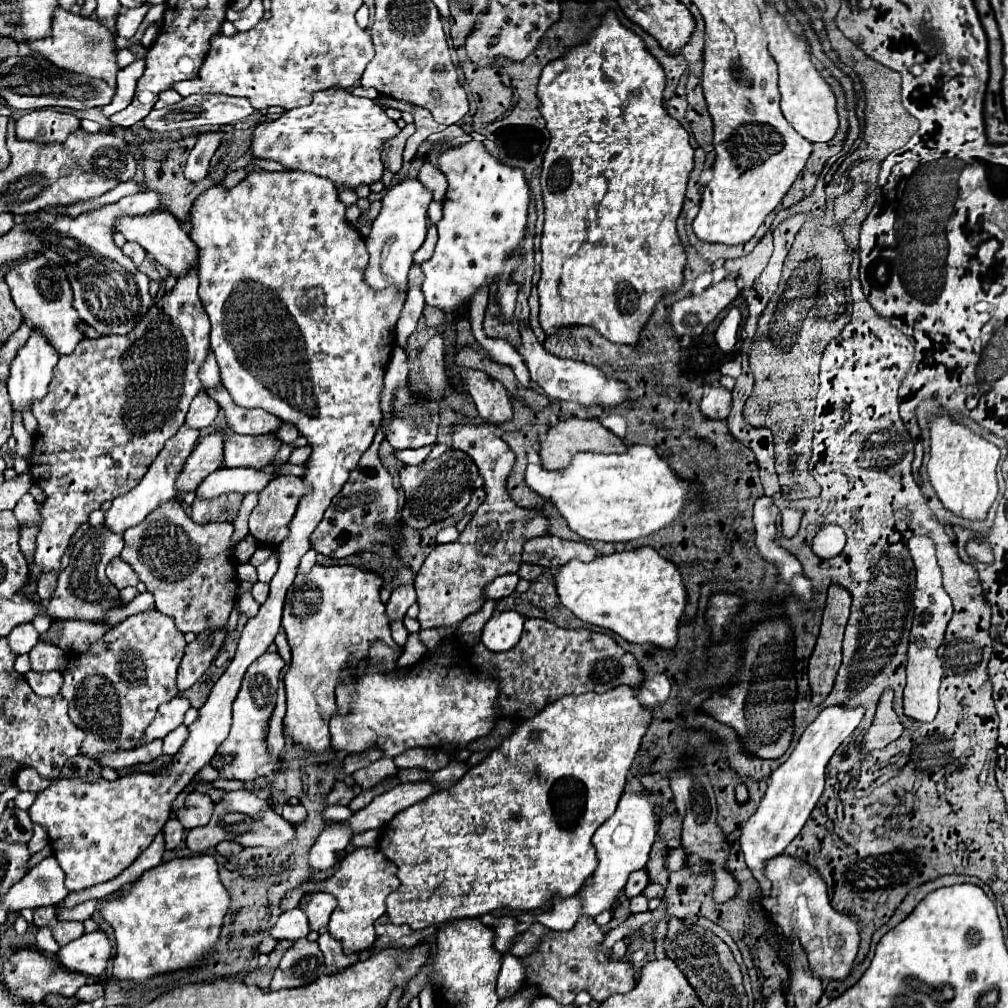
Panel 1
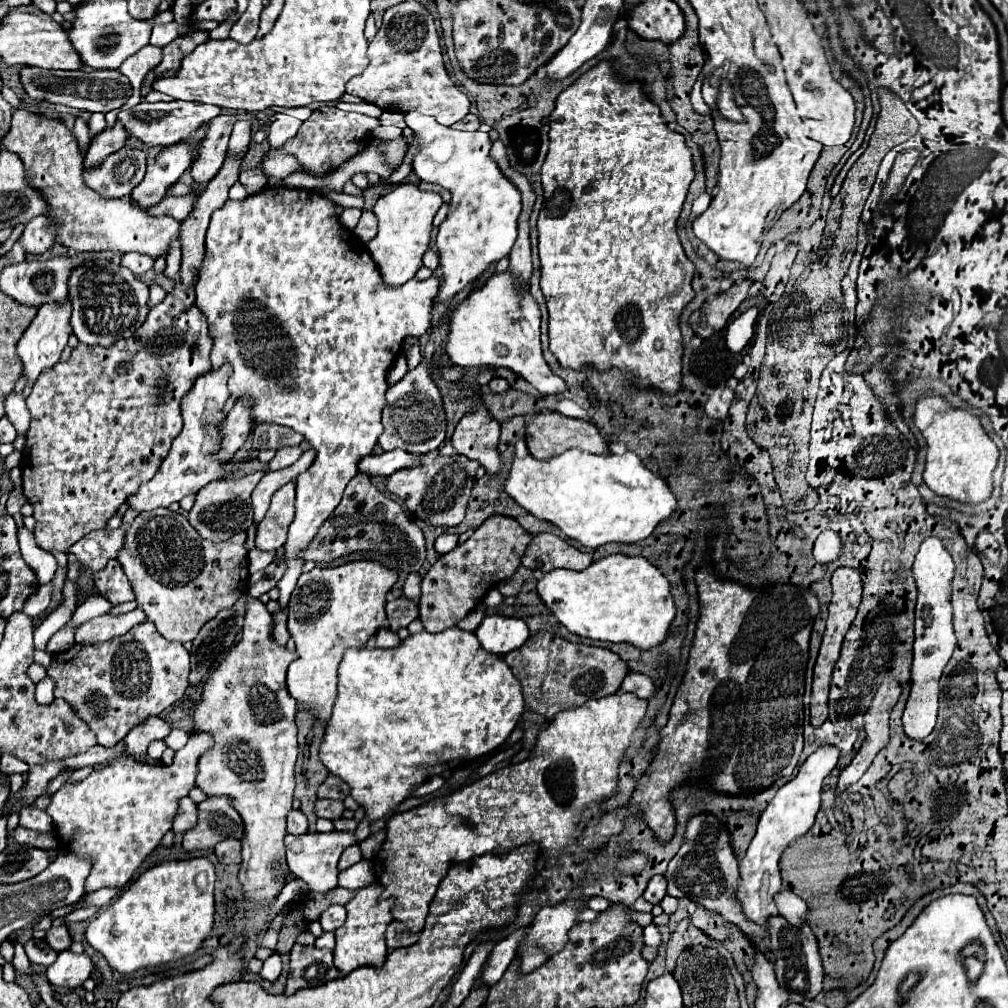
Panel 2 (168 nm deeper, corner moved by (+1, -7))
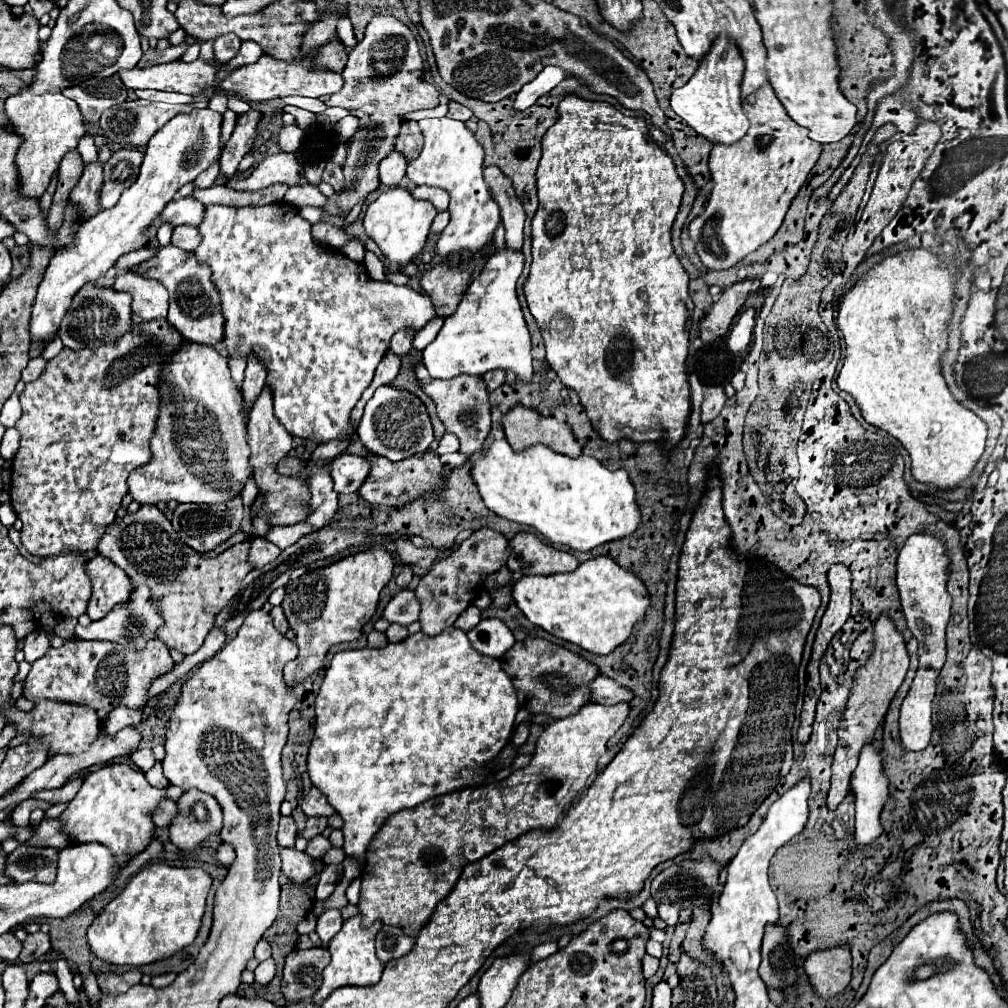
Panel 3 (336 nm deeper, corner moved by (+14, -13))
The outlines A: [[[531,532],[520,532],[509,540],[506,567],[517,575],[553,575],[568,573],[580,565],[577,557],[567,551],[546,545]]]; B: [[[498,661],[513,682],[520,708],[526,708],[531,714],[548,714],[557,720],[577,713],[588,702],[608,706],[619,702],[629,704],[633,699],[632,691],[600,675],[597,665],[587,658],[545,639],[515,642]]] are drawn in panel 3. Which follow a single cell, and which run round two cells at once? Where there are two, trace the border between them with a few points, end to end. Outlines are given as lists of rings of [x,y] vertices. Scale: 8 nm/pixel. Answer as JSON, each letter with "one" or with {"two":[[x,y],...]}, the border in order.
{"A":"one","B":{"two":[[599,674],[588,684],[590,701]]}}

